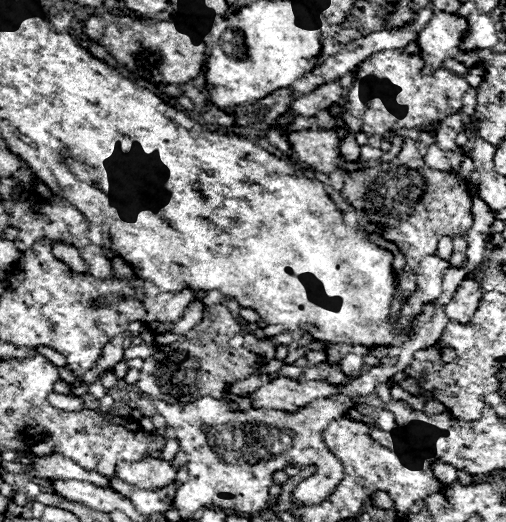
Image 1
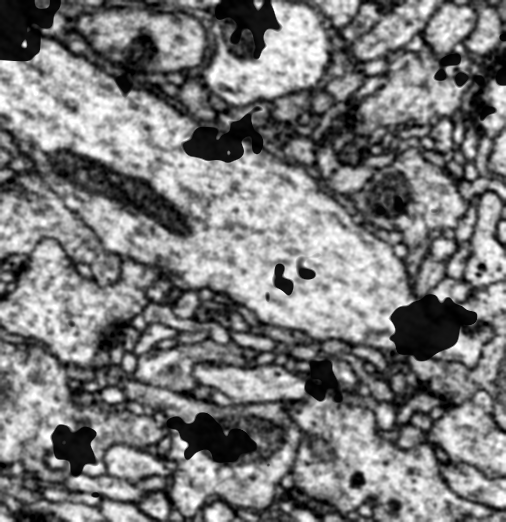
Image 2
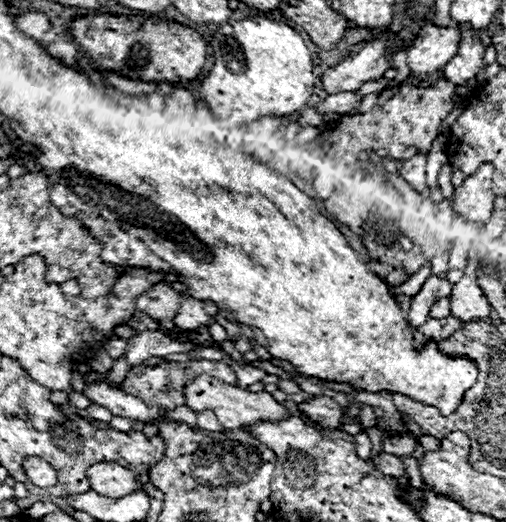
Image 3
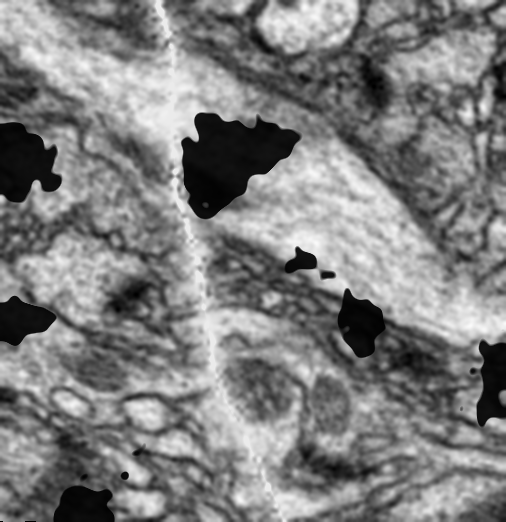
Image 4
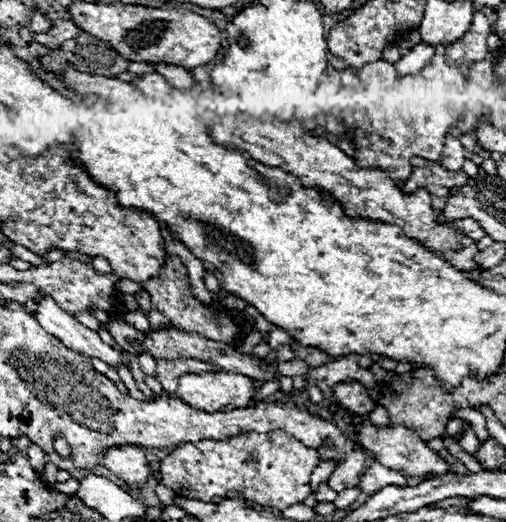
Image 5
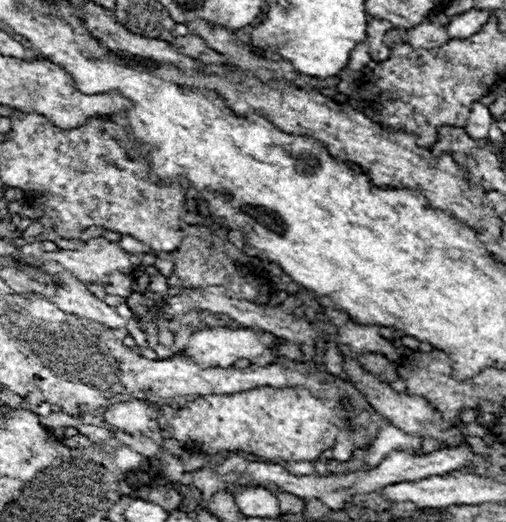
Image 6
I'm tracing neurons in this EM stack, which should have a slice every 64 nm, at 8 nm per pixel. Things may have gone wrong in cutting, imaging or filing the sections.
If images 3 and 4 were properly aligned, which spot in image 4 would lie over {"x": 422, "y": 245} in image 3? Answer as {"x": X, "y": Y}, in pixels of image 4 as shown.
{"x": 452, "y": 177}

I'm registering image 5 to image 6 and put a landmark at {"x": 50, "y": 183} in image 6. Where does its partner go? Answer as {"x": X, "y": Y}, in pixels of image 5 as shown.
{"x": 18, "y": 209}

